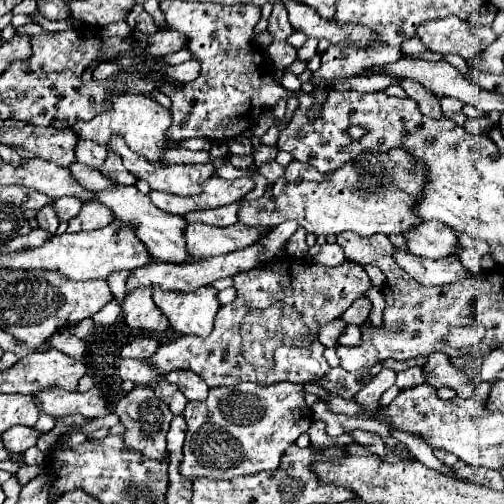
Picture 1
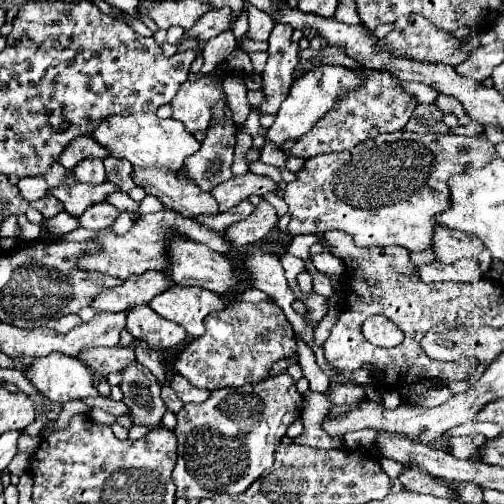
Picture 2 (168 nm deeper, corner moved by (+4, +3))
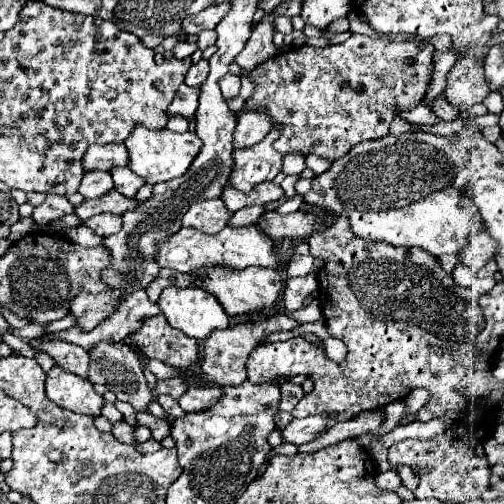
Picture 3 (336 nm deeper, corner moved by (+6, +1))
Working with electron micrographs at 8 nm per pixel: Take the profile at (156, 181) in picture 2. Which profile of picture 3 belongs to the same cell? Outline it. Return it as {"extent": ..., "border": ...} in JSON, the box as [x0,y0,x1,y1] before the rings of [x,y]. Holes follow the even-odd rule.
{"extent":[182,200,230,234],"border":[[[200,200],[188,208],[182,226],[196,228],[206,234],[216,234],[220,232],[220,228],[226,226],[228,218],[230,212],[226,210],[222,200]]]}

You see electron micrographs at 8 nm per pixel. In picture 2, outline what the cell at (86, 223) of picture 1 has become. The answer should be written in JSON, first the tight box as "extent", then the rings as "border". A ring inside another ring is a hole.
{"extent":[80,202,118,230],"border":[[[102,202],[102,204],[94,204],[90,206],[82,216],[80,216],[80,224],[84,228],[92,228],[92,230],[106,230],[114,224],[114,220],[118,218],[118,210],[108,204],[108,202]]]}

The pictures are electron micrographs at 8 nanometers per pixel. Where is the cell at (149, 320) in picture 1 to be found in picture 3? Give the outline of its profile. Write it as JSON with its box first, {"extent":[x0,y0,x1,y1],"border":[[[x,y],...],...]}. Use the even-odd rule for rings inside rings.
{"extent":[128,314,198,370],"border":[[[162,314],[144,320],[142,328],[128,338],[132,338],[148,358],[162,360],[174,368],[186,370],[198,358],[198,342],[176,328],[170,328]]]}

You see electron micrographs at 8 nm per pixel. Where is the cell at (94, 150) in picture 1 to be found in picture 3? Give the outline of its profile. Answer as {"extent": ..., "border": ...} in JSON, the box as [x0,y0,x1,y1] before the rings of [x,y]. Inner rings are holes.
{"extent":[78,172,114,198],"border":[[[86,172],[78,192],[84,198],[98,198],[98,196],[106,194],[112,188],[114,188],[114,184],[112,184],[110,172]]]}

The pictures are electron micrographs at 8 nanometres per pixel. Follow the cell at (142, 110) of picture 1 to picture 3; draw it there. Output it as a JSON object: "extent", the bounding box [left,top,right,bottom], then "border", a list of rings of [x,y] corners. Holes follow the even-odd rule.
{"extent":[126,124,202,184],"border":[[[136,124],[134,132],[130,132],[130,136],[126,138],[126,148],[130,154],[128,168],[136,172],[140,178],[144,178],[148,184],[156,184],[156,182],[166,182],[166,180],[182,176],[192,164],[192,160],[196,158],[198,150],[202,148],[202,140],[192,132],[178,134],[168,128],[148,130],[146,126]]]}

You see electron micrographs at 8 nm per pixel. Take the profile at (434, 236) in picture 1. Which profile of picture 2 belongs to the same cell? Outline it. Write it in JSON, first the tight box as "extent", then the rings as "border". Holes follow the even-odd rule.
{"extent":[434,226,484,264],"border":[[[438,226],[434,232],[434,252],[438,262],[452,264],[462,258],[476,258],[482,250],[484,244],[472,234],[464,234],[446,226]]]}

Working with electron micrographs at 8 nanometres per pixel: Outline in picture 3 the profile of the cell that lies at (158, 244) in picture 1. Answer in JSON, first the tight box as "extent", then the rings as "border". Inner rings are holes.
{"extent":[192,266,284,316],"border":[[[210,266],[210,268],[200,268],[198,272],[192,272],[192,276],[194,276],[194,286],[206,288],[210,294],[214,294],[230,316],[246,314],[262,308],[274,308],[284,286],[278,270],[270,270],[270,268],[230,270],[222,266]]]}

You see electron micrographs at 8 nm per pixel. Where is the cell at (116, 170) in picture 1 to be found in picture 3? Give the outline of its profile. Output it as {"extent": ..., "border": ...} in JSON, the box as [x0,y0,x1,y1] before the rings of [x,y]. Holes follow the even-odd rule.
{"extent":[110,166,144,198],"border":[[[128,166],[112,168],[110,174],[112,174],[112,178],[114,178],[114,188],[116,188],[120,194],[128,196],[128,198],[134,198],[136,192],[138,192],[138,188],[144,184],[144,180],[142,180],[138,174],[134,174]]]}

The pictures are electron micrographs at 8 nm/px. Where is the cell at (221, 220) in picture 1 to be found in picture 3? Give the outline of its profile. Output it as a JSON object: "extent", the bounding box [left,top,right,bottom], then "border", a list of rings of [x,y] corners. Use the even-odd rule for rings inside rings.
{"extent":[230,208,264,226],"border":[[[242,208],[230,216],[230,226],[250,226],[264,214],[264,208]]]}

